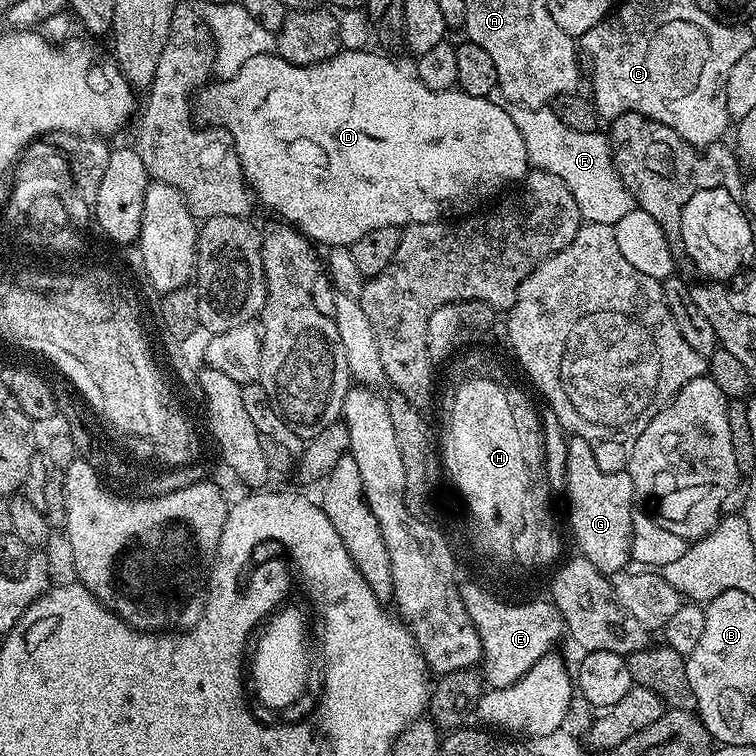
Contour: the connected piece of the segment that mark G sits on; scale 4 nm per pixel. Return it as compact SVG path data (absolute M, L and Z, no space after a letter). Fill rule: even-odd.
M572 436L566 450L566 474L563 487L568 490L568 524L576 539L579 555L605 574L623 573L632 560L632 514L634 493L627 470L607 472L598 466L590 442Z

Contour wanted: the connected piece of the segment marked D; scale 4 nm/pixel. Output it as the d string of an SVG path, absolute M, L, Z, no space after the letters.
M342 50L334 58L310 66L294 66L271 52L258 54L250 58L250 62L242 66L242 70L238 70L234 79L220 80L201 87L200 97L198 92L194 100L195 115L199 119L201 116L204 119L201 121L205 125L219 126L232 135L244 171L244 179L248 181L248 187L254 193L255 199L259 203L261 200L270 211L277 212L280 215L277 217L283 223L291 224L297 232L307 236L309 241L316 243L317 240L328 248L348 248L354 242L358 242L362 234L370 234L370 230L378 230L387 224L397 226L434 224L443 217L440 216L443 212L449 212L452 215L449 217L452 218L463 217L475 209L472 208L475 204L490 199L495 192L503 193L509 186L523 181L530 171L526 145L508 108L495 105L487 96L471 96L459 90L446 92L430 90L430 86L417 80L411 71L403 72L392 61L395 59L391 55L380 50L370 51Z

